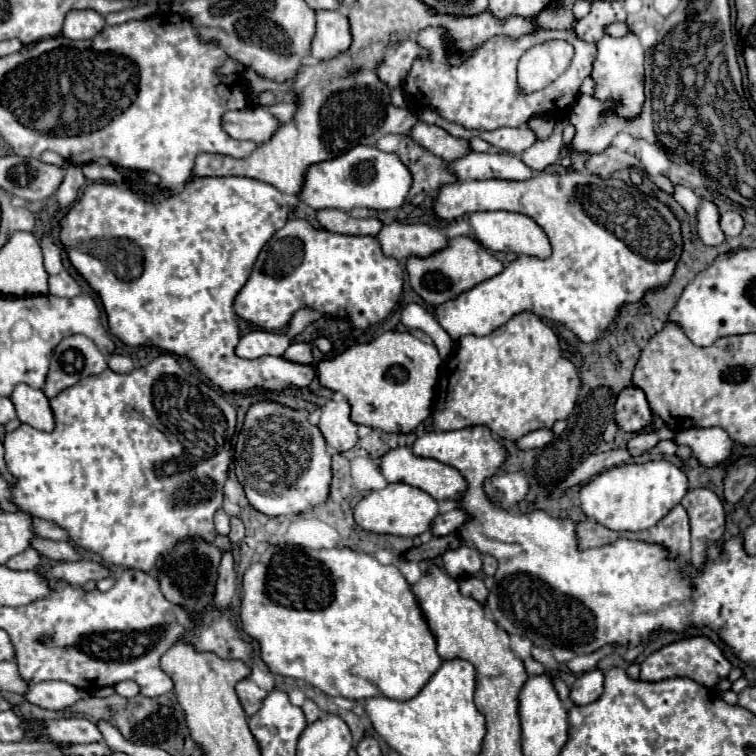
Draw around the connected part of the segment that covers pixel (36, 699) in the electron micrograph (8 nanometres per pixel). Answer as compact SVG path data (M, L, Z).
M27 682L25 700L47 710L65 710L81 698L83 690L65 682Z

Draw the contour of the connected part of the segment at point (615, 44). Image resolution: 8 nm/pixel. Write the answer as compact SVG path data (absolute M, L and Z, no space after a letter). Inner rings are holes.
M605 34L597 42L597 60L593 64L591 78L595 80L595 98L615 98L619 100L619 114L625 118L637 116L643 106L643 46L639 44L639 38L635 34L627 34L621 38L613 38Z

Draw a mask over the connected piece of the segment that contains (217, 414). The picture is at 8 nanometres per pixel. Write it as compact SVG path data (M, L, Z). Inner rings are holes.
M163 352L147 366L137 368L129 374L117 374L113 370L105 370L97 376L87 376L85 380L79 380L75 386L61 390L55 398L49 400L49 404L51 404L51 410L55 416L55 428L51 432L41 432L41 430L21 424L17 430L7 432L7 436L3 440L7 468L17 478L17 484L11 488L11 494L13 494L13 502L19 508L27 510L33 516L53 520L69 534L69 540L73 542L73 546L77 546L77 548L81 546L87 552L99 554L107 564L135 568L135 570L143 570L143 572L151 572L155 568L157 558L167 554L177 544L177 540L197 536L197 534L209 542L215 540L217 532L213 526L213 514L217 508L221 508L221 502L223 502L223 484L227 480L227 470L229 470L229 462L231 462L231 440L235 434L235 408L225 400L225 396L217 388L187 374L179 366L179 362L175 360L173 354ZM139 458L145 458L145 464L139 464Z

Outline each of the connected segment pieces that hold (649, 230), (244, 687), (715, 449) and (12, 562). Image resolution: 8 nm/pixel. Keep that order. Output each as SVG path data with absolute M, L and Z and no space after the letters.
M539 172L529 180L467 180L445 184L435 200L435 212L443 220L455 220L463 214L479 210L509 210L527 214L533 218L551 242L549 258L519 256L501 274L477 284L473 290L463 292L457 300L445 302L437 308L437 320L453 340L475 334L487 336L495 328L503 326L511 316L519 312L533 312L541 318L561 322L581 342L597 342L607 326L615 320L623 304L637 304L651 290L663 290L675 272L675 266L683 252L681 224L675 214L657 198L645 196L635 186L623 180L599 178L587 172Z
M249 678L239 680L237 686L235 686L235 690L237 690L239 702L241 702L241 706L243 706L243 710L245 710L247 716L253 716L253 714L259 710L261 700L267 696L267 692L265 692L263 688L259 688L259 686L257 686L253 680L249 680Z
M691 428L683 430L673 438L677 444L685 444L693 450L699 464L713 468L731 460L733 442L727 442L723 428Z
M27 548L25 552L9 558L5 566L9 566L11 570L35 570L37 566L41 566L41 554L33 548Z

